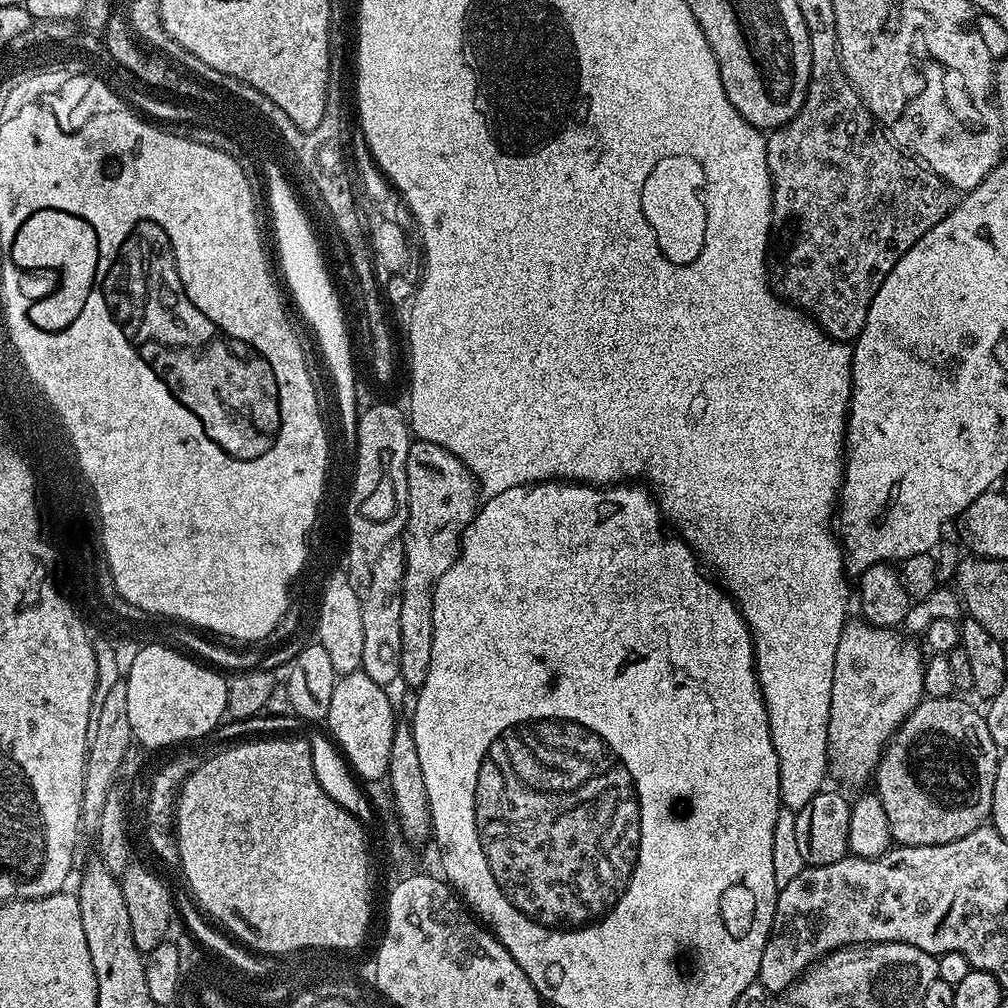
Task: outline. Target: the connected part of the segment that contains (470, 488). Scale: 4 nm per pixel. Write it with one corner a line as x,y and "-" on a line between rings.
413,439
406,454
406,490
408,491
408,521
404,527
404,582
400,595
400,680
408,683
412,690
419,690
426,682
430,670
430,646
434,646
434,590
436,583
454,566
460,556
460,546
464,531
476,517
478,500
478,481
471,469
450,450
434,442

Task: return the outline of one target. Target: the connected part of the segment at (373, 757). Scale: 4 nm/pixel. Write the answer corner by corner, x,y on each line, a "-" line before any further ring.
363,670
351,672
337,679
334,686
334,695
330,697
330,710
326,721
327,731
333,741
343,753
349,767
361,781
380,780
383,781
388,774
390,766
390,748
394,741
394,732
398,723
396,712
392,709
392,700
387,696
385,685
374,682

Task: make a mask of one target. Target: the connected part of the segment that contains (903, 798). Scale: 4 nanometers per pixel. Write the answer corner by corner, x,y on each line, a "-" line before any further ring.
924,698
884,747
874,773
874,794
886,810
897,845
954,842
991,817
994,778
1002,752
990,738
984,718
985,713
971,708
964,698

